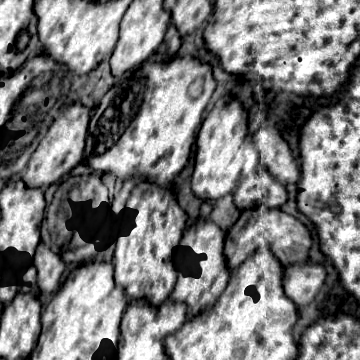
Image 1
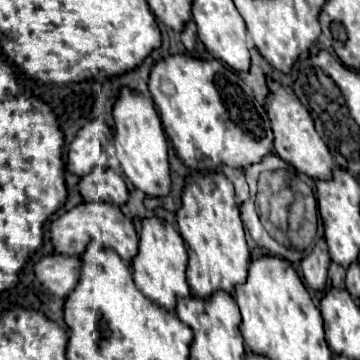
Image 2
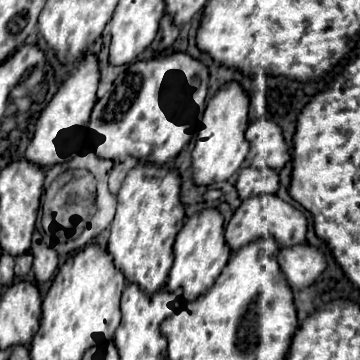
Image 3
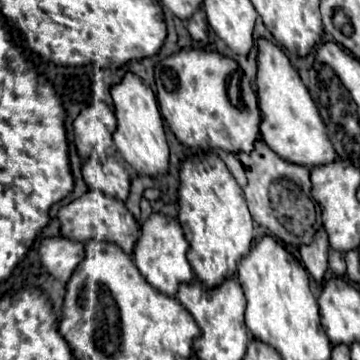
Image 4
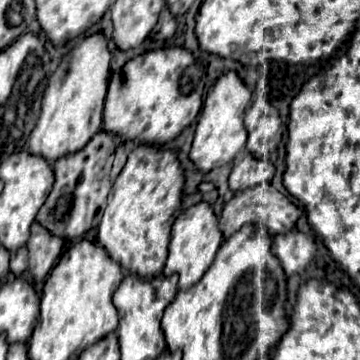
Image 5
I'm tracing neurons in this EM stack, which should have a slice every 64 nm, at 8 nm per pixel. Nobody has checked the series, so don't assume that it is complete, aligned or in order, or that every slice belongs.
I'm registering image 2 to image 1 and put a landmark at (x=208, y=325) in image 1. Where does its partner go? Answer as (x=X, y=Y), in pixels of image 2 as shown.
(x=151, y=325)

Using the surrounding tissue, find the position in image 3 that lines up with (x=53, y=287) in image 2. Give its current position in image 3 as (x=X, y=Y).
(x=307, y=287)

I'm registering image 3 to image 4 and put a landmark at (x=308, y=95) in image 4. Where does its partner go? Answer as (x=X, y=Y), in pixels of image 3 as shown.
(x=50, y=89)

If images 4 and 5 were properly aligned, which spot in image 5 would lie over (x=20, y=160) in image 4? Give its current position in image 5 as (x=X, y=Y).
(x=332, y=161)

